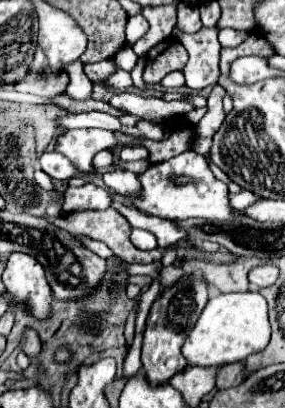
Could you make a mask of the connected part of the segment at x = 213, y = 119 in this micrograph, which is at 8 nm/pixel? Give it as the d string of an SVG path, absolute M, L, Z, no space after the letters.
M214 85L212 93L208 95L208 105L206 105L208 111L206 111L206 115L202 117L202 121L196 127L200 137L212 137L218 131L218 127L222 125L222 121L224 121L224 109L222 109L224 93L226 91L220 85Z

